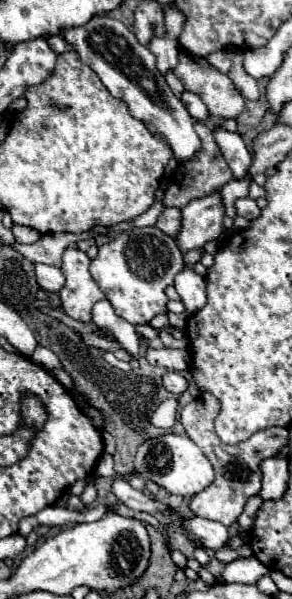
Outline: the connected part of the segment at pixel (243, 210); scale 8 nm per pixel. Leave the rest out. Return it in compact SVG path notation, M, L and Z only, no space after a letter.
M241 198L241 200L237 200L237 202L235 202L235 210L237 210L239 216L243 216L243 218L247 218L247 220L255 220L255 218L259 218L259 214L261 214L259 206L257 206L255 200L251 200L251 198Z

